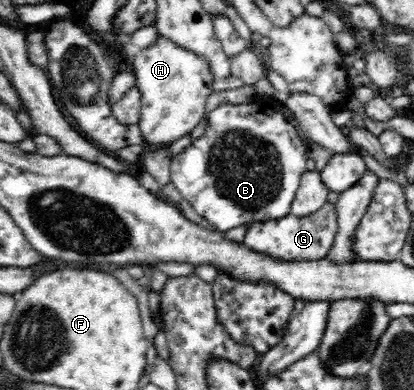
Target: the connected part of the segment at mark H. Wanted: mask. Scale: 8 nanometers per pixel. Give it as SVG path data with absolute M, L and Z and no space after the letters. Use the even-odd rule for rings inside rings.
M159 35L159 37L156 37L156 43L152 43L146 49L140 50L128 60L127 65L133 70L135 75L134 85L141 93L141 108L137 124L145 146L169 146L174 141L182 139L184 135L191 133L194 127L200 123L200 119L204 117L206 99L214 91L211 87L215 79L208 62L193 51L188 51L163 35Z

